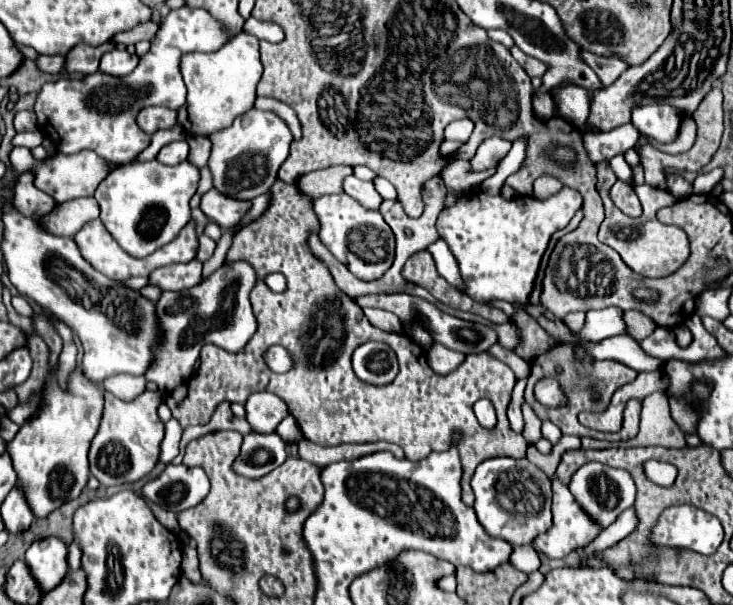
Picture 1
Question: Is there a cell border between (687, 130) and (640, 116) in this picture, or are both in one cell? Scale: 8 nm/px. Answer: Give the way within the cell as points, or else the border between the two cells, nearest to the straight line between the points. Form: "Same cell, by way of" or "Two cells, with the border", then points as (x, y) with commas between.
Two cells, with the border (640, 132), (664, 144), (674, 141), (678, 135), (683, 115)

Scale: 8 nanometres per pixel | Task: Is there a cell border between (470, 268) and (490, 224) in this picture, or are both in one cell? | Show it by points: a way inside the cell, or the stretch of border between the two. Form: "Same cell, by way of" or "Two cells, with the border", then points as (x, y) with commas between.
Same cell, by way of (467, 267), (482, 244)

